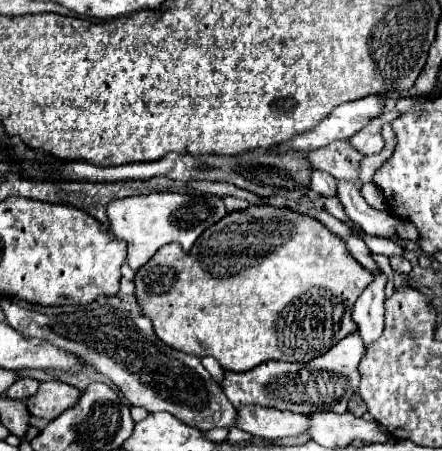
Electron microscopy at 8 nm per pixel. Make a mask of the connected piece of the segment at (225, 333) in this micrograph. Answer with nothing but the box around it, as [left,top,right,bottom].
[135,204,373,372]

